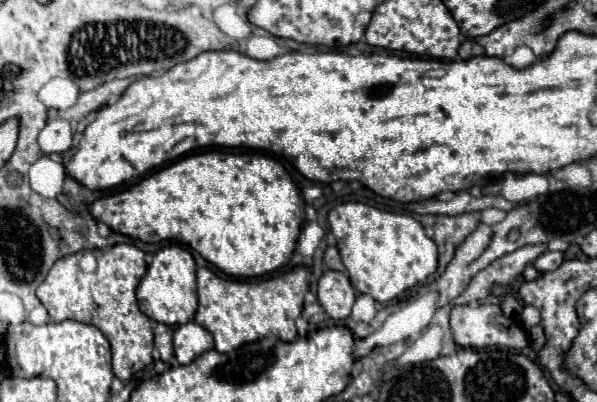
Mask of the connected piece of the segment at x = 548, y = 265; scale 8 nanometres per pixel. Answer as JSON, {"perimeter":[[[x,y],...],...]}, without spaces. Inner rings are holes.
{"perimeter":[[[544,252],[534,260],[534,268],[544,274],[544,272],[550,272],[550,270],[556,270],[562,262],[564,262],[562,252]]]}

